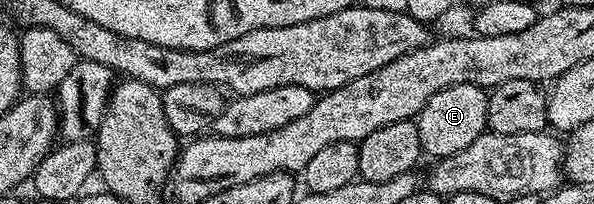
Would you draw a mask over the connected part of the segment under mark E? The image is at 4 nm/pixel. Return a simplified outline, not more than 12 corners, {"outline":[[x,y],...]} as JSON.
{"outline":[[486,88],[435,93],[415,117],[422,152],[446,159],[487,130]]}

